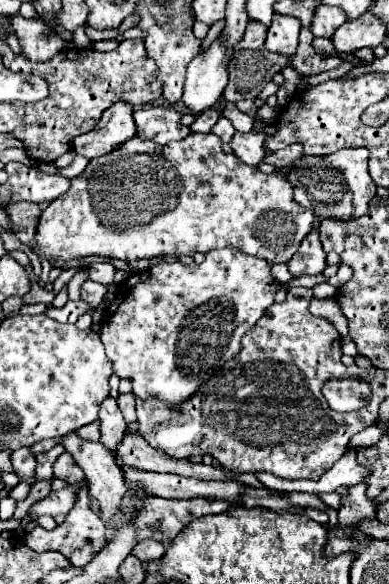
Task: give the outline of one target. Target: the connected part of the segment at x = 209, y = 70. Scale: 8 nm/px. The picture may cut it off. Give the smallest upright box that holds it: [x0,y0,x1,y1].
[182,38,228,116]

